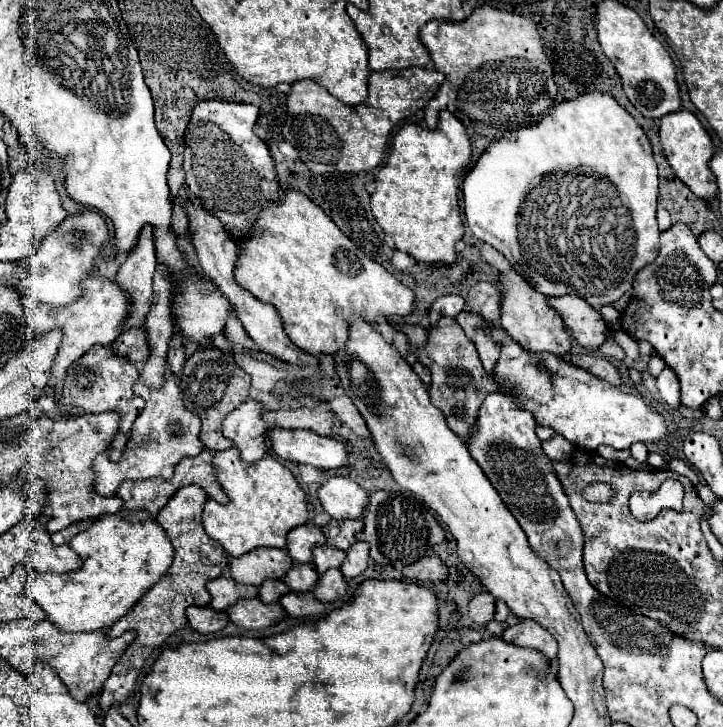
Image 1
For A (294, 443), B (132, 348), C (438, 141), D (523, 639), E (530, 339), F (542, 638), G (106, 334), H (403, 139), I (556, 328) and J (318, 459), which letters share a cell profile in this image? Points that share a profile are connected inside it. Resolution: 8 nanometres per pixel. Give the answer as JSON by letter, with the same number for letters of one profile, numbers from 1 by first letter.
{"A":1,"B":2,"C":3,"D":4,"E":5,"F":4,"G":6,"H":3,"I":5,"J":1}

